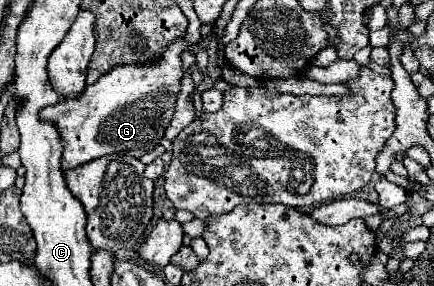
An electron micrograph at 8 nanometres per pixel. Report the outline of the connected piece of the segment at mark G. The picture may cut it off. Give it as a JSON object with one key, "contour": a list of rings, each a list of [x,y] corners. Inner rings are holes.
{"contour":[[[212,24],[212,32],[206,38],[200,38],[196,44],[182,40],[174,40],[166,52],[162,52],[162,60],[158,64],[126,64],[112,68],[102,74],[94,84],[90,84],[82,96],[60,100],[56,106],[48,106],[40,112],[44,120],[52,120],[60,128],[62,136],[62,170],[76,168],[94,158],[106,154],[130,154],[140,158],[152,152],[160,140],[164,138],[164,130],[168,128],[180,84],[184,78],[182,70],[182,52],[192,52],[194,56],[202,50],[208,50],[210,42],[216,40],[216,30]]]}

